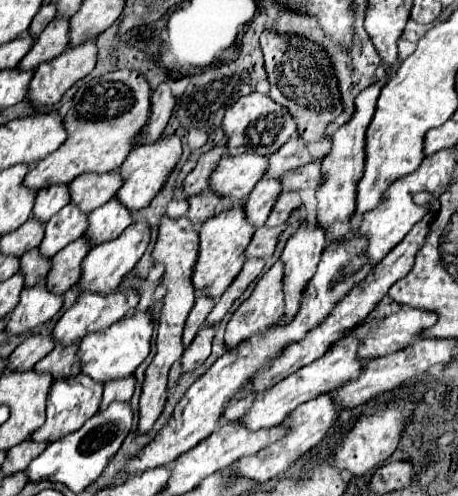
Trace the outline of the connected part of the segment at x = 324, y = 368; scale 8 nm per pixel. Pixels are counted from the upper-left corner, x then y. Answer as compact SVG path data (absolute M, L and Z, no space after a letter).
M346 336L344 340L336 342L322 358L318 358L316 362L300 368L296 374L284 378L272 390L266 390L262 394L262 398L256 396L254 402L252 402L252 406L250 406L250 410L242 418L238 418L238 422L242 426L246 426L248 430L252 430L252 432L260 430L260 428L278 426L296 406L300 406L300 404L304 404L304 402L320 396L324 392L330 392L330 390L342 386L350 378L356 378L360 374L360 370L364 368L364 360L356 358L356 346L358 344L360 342L356 342L356 338L352 338L352 336Z

